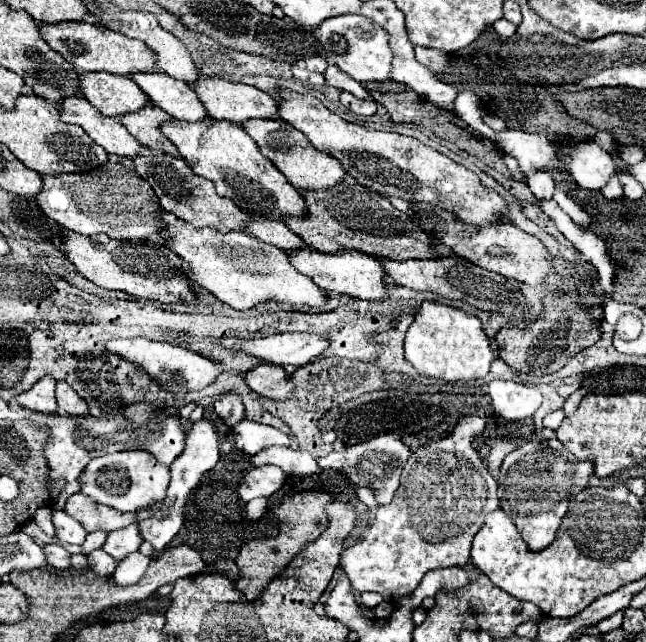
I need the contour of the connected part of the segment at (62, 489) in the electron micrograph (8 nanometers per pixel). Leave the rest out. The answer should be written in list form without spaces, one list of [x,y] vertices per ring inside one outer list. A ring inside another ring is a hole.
[[[132,403],[118,411],[118,415],[50,415],[50,413],[36,413],[28,409],[10,411],[12,419],[28,419],[40,427],[48,429],[48,441],[44,443],[46,463],[50,467],[48,491],[52,497],[50,509],[64,509],[64,503],[70,495],[80,491],[80,477],[86,465],[100,455],[124,451],[124,449],[144,449],[150,451],[160,463],[170,465],[186,447],[186,429],[178,415],[166,413],[162,407],[154,403]]]

